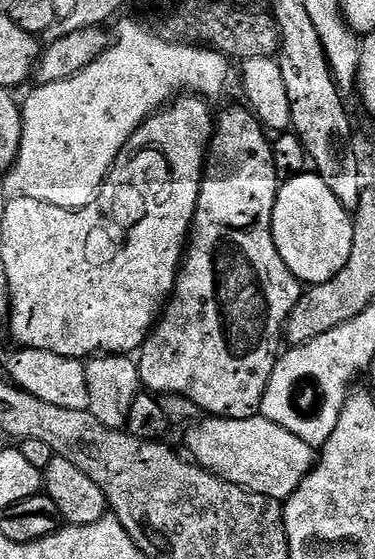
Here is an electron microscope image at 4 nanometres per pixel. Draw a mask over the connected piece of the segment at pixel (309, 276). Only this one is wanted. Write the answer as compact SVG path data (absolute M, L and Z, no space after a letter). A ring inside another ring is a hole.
M306 170L302 176L286 180L278 187L273 211L273 241L279 250L279 258L287 262L287 270L291 270L291 274L295 274L295 278L300 280L302 285L312 286L331 282L331 278L342 272L351 258L353 218L350 209L343 207L339 198L331 194L327 182L323 182L323 178L319 178L316 171Z

